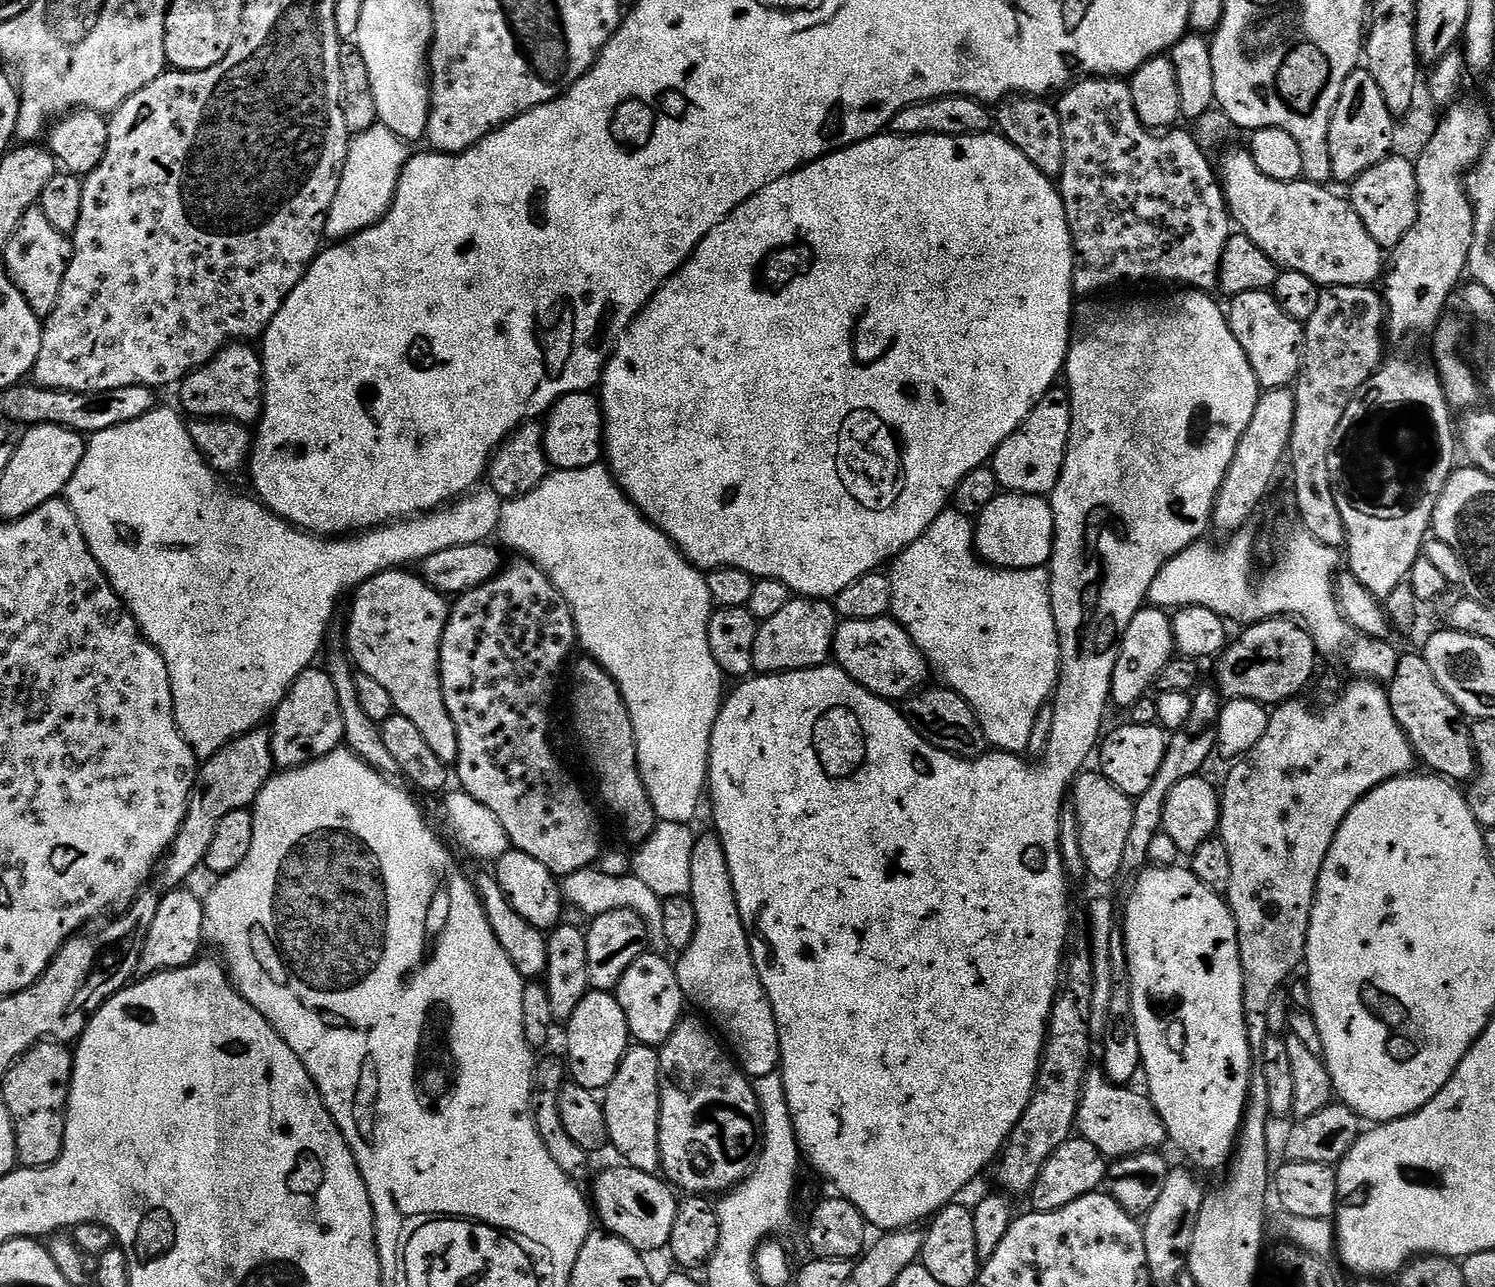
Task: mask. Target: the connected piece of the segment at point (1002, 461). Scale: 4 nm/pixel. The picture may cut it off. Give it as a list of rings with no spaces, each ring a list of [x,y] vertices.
[[[1054,386],[1030,410],[1030,414],[998,446],[992,455],[990,467],[998,478],[1004,492],[1021,492],[1027,496],[1047,497],[1054,490],[1060,477],[1060,471],[1066,458],[1068,439],[1072,429],[1072,400],[1068,396],[1068,389],[1064,386]]]

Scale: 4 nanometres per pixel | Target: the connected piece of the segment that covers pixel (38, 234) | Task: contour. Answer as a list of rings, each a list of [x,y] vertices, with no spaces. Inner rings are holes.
[[[38,206],[26,210],[2,254],[2,264],[8,270],[8,277],[18,286],[30,310],[41,318],[46,318],[54,310],[71,259],[71,239],[54,230]]]

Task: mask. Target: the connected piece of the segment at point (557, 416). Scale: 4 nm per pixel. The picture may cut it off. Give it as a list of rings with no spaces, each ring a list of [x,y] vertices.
[[[592,392],[566,394],[546,413],[544,455],[553,469],[565,472],[601,463],[604,450],[604,409],[599,395]]]

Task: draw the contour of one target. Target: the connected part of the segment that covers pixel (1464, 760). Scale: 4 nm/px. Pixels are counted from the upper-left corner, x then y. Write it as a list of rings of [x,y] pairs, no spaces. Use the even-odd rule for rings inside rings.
[[[1401,655],[1398,668],[1392,680],[1387,681],[1386,691],[1390,710],[1402,728],[1406,738],[1412,743],[1419,763],[1441,778],[1452,782],[1471,781],[1476,774],[1476,751],[1472,749],[1472,733],[1469,721],[1459,706],[1438,686],[1430,666],[1426,666],[1423,655]]]

